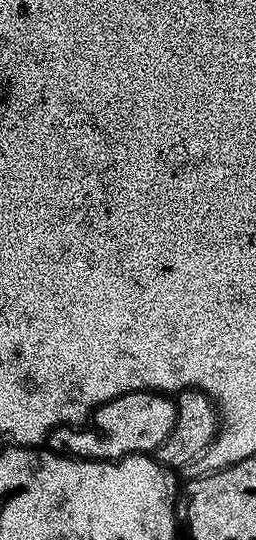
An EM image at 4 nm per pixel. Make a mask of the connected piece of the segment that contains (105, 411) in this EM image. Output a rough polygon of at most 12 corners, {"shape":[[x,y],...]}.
{"shape":[[129,392],[44,444],[79,460],[157,451],[175,401]]}

